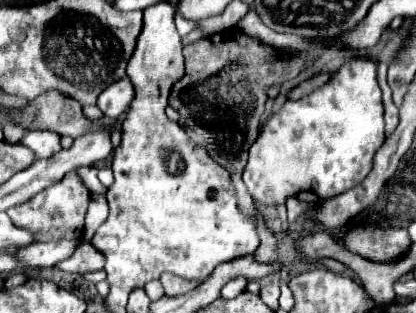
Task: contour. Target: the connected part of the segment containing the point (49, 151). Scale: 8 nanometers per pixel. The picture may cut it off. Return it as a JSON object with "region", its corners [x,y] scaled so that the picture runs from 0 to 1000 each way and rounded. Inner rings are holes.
{"region":[[[120,415],[63,422],[53,460],[58,460],[63,473],[72,473],[91,511],[120,505],[125,492],[135,492],[135,486],[149,479],[149,466],[144,466],[144,435],[139,435],[135,422],[120,422]]]}

